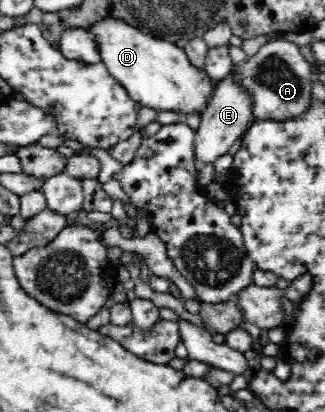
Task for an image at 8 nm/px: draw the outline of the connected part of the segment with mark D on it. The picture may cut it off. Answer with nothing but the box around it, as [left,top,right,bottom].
[87,18,215,117]

